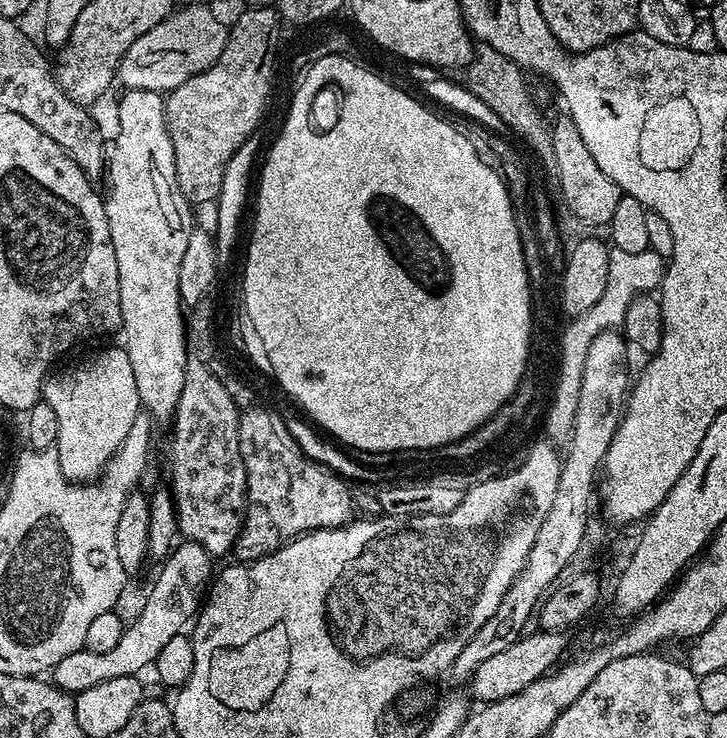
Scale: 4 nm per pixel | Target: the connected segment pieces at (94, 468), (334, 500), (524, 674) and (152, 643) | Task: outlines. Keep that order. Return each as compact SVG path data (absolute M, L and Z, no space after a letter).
M122 346L104 348L97 356L68 368L65 372L57 371L49 375L44 382L42 399L54 410L58 417L58 438L55 454L62 466L64 477L73 482L92 482L103 472L108 460L126 442L134 418L142 411L138 398L138 386L134 383L134 370L130 367L130 358Z
M253 406L240 413L238 422L238 446L242 450L242 462L246 468L248 503L244 509L244 525L236 539L234 556L237 561L247 562L268 556L290 541L308 532L327 528L341 528L354 516L352 489L349 481L339 472L332 472L326 464L311 460L290 434L285 417L268 408Z
M535 630L529 634L521 635L514 646L506 646L499 654L486 658L478 670L470 678L472 692L484 704L493 704L495 700L510 698L510 694L518 694L518 690L526 690L530 682L547 676L565 659L564 651L568 648L568 636L562 632L545 632Z
M193 540L177 543L163 557L161 564L164 565L161 566L136 621L133 624L131 621L125 627L119 642L102 654L94 654L94 650L86 650L84 647L74 654L66 654L66 658L62 658L62 662L52 668L51 683L63 692L79 694L90 690L90 686L98 686L98 682L110 682L110 678L140 676L143 668L151 669L155 665L158 654L162 654L162 646L166 646L170 638L181 635L193 623L214 576L213 556Z

